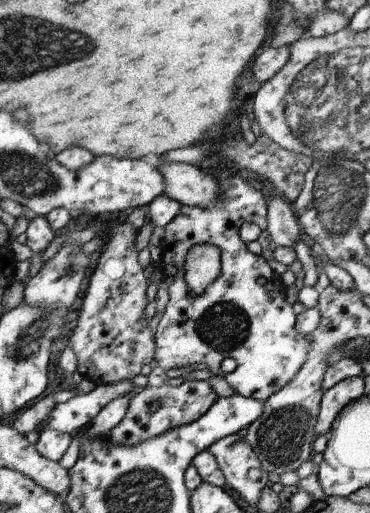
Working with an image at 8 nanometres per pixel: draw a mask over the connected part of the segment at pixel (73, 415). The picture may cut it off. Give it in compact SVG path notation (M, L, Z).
M132 379L120 380L116 384L95 386L94 390L85 395L57 403L48 416L48 422L42 426L42 431L56 430L70 435L75 430L86 428L110 401L134 389Z

